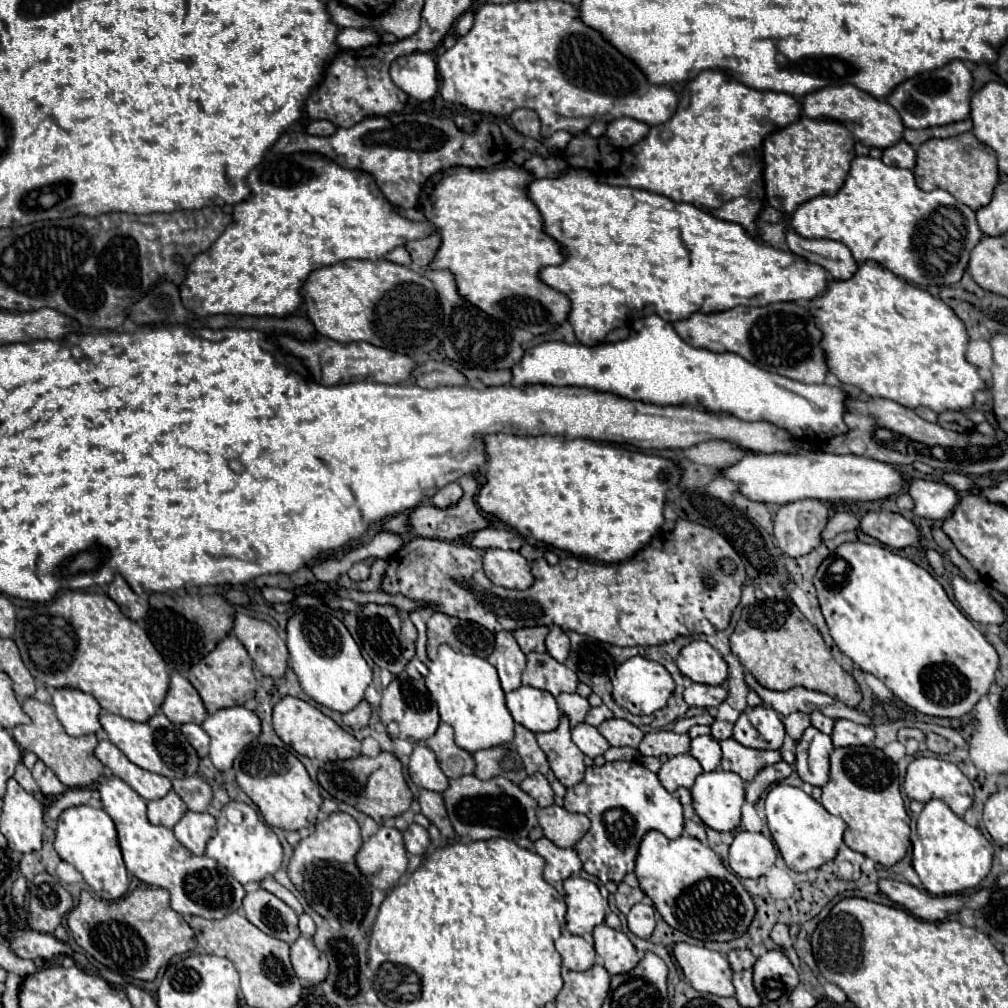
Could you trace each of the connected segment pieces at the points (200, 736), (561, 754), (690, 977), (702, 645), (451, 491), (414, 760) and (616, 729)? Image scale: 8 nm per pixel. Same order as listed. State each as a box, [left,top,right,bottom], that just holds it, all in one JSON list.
[[180,724,210,758],[536,716,584,786],[674,942,734,996],[676,640,728,686],[432,482,462,508],[408,744,448,792],[598,718,644,748]]

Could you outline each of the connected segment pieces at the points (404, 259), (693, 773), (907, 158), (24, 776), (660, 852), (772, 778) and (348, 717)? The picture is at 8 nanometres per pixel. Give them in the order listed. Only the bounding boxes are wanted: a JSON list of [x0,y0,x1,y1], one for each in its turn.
[[386,246,412,266],[658,754,702,792],[882,140,916,170],[14,762,38,794],[634,824,756,942],[746,760,792,802],[342,700,370,730]]

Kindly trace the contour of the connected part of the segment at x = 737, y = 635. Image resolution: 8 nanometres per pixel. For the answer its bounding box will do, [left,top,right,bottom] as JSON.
[730,598,862,708]

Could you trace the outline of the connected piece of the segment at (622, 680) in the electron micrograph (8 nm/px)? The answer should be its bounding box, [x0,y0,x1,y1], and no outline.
[614,656,674,714]

